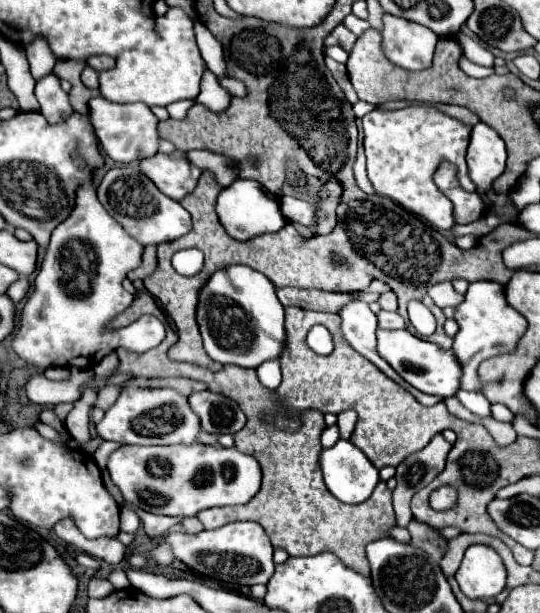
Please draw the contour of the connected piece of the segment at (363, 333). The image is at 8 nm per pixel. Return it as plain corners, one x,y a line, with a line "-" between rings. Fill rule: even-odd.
353,301
349,305
345,305
345,309
341,309
341,331
345,335
345,339
349,341
349,345
361,353
363,357
367,357
371,363
375,363
387,377
391,377
395,383
405,387
407,391
415,393
415,399
421,403
421,405
435,405
441,397
433,397
433,395
425,395
417,389
413,389
413,386
409,385
405,379
401,379
395,369
377,353
377,337
375,337
375,331
377,331
377,315
369,309
367,303
363,301

